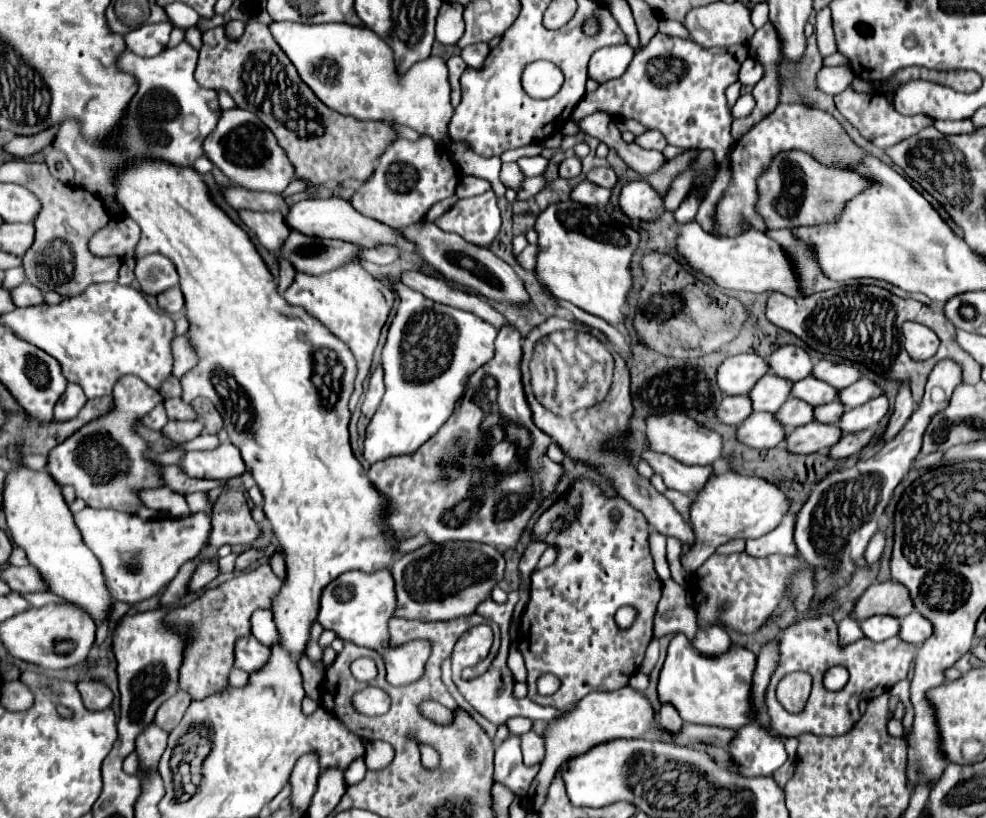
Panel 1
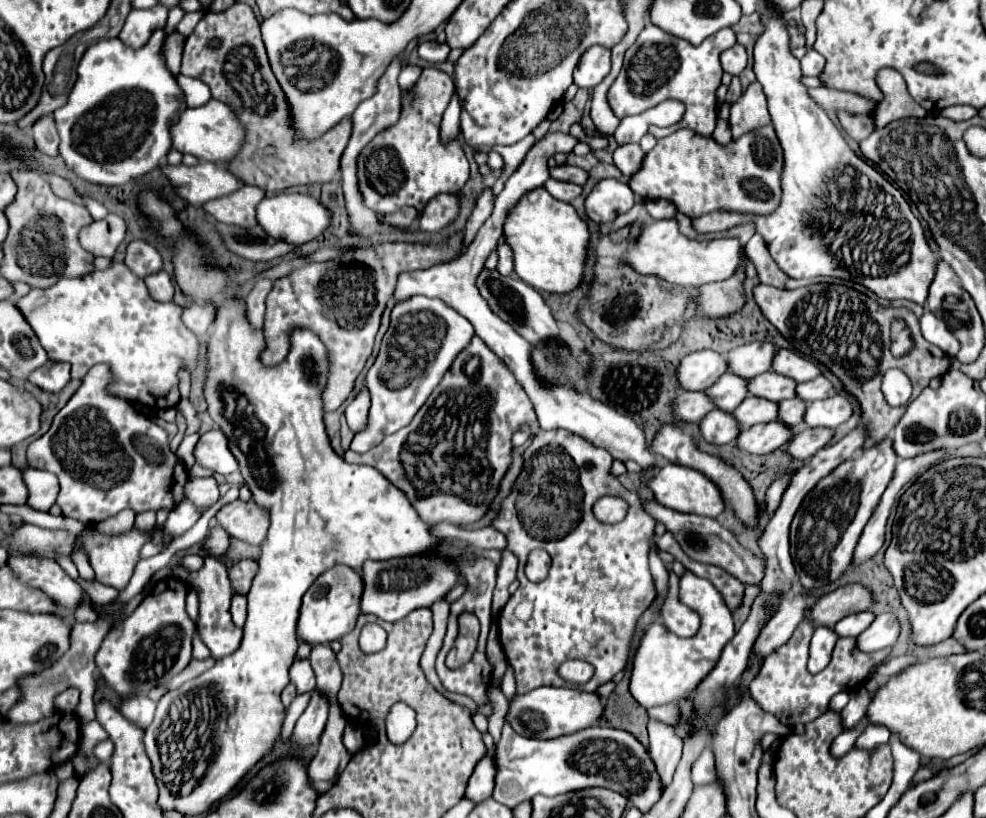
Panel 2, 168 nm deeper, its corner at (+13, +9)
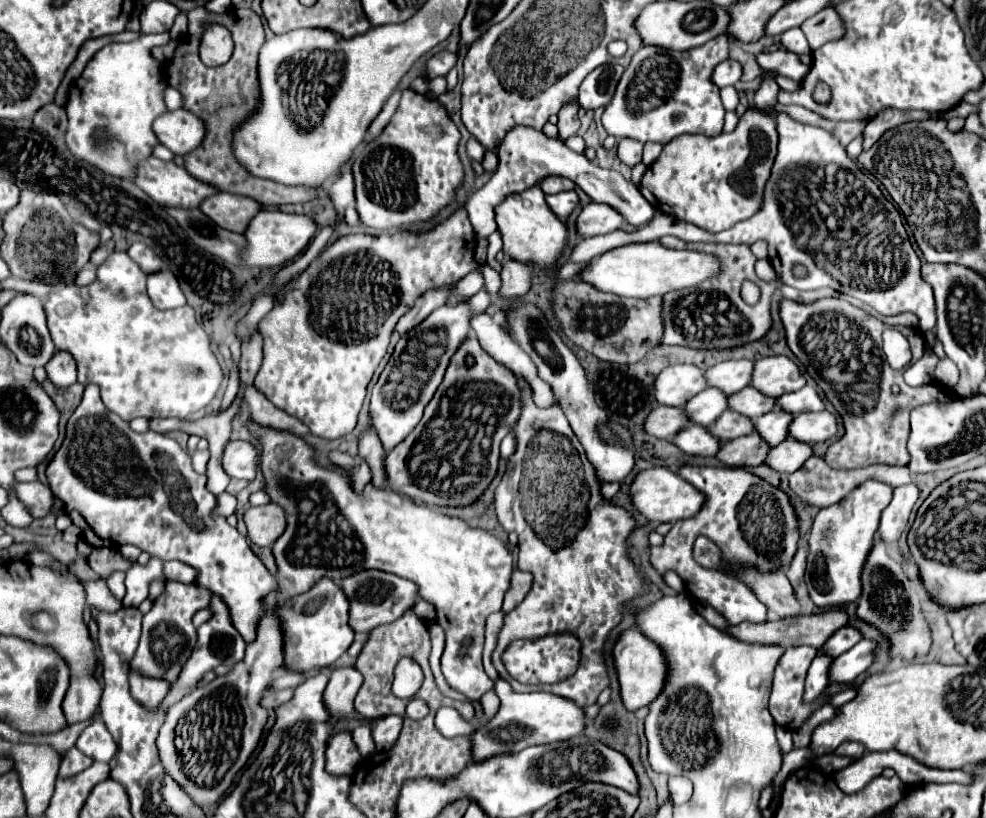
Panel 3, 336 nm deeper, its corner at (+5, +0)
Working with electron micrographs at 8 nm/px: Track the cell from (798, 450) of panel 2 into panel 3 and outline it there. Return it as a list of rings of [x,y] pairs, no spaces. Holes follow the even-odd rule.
[[[786,438],[782,444],[778,444],[770,450],[764,464],[768,464],[770,468],[774,468],[778,472],[792,474],[798,468],[802,468],[802,464],[806,464],[806,460],[810,456],[814,456],[814,450],[810,444],[802,444],[800,440]]]

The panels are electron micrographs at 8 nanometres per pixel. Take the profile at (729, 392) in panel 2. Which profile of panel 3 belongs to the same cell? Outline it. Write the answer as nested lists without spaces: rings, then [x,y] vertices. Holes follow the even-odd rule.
[[[706,388],[704,392],[688,400],[684,404],[684,410],[694,424],[710,426],[714,424],[714,420],[718,420],[718,416],[722,416],[722,412],[728,410],[726,398],[728,396],[724,392],[718,392],[718,388]]]

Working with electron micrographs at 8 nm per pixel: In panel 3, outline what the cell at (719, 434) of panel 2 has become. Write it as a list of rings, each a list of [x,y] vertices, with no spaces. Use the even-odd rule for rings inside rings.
[[[692,424],[674,438],[674,444],[692,456],[716,456],[722,440],[710,436],[710,430],[706,426]]]

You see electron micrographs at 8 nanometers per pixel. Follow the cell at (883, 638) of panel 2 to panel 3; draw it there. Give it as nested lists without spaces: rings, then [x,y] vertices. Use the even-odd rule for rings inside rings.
[[[868,638],[860,640],[854,648],[834,658],[834,664],[830,668],[830,680],[832,682],[856,680],[862,672],[866,672],[866,668],[872,666],[876,652],[878,652],[878,646],[874,640],[868,640]]]

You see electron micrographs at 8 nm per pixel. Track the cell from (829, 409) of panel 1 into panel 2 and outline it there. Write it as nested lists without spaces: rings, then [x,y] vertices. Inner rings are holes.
[[[798,397],[784,399],[784,401],[778,403],[778,421],[784,423],[786,427],[794,429],[802,421],[804,409],[806,409],[806,403],[802,403],[802,399],[798,399]]]

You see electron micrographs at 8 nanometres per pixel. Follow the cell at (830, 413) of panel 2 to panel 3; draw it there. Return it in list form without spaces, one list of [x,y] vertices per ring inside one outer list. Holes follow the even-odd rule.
[[[828,410],[798,414],[790,424],[790,436],[806,444],[816,444],[834,438],[838,432],[836,416]]]

